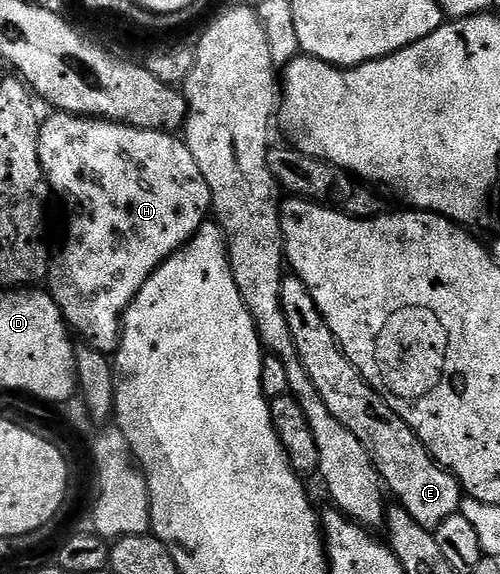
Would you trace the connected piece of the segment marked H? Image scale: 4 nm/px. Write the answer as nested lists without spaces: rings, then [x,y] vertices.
[[[51,112],[42,119],[39,127],[39,159],[43,175],[51,186],[51,193],[63,205],[63,214],[67,223],[63,226],[63,243],[58,243],[54,251],[51,266],[45,279],[46,289],[52,300],[58,304],[63,313],[63,320],[76,335],[83,337],[86,345],[92,346],[97,352],[111,356],[119,348],[119,336],[123,328],[123,313],[129,304],[141,292],[145,280],[153,276],[153,272],[166,258],[178,252],[191,237],[208,221],[211,214],[211,189],[205,184],[205,176],[201,176],[201,168],[197,168],[197,160],[193,160],[193,152],[189,152],[186,141],[171,132],[161,130],[142,130],[136,126],[127,126],[123,122],[109,122],[106,118],[84,118],[82,114],[65,114]]]

